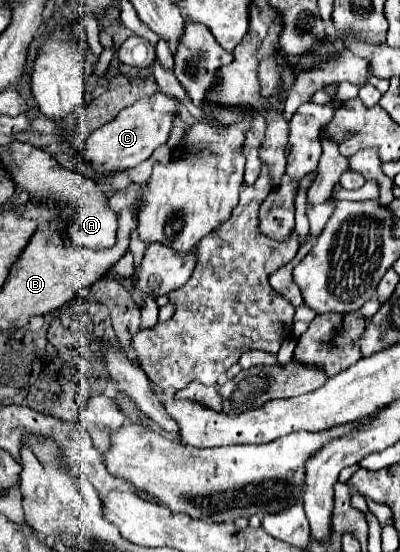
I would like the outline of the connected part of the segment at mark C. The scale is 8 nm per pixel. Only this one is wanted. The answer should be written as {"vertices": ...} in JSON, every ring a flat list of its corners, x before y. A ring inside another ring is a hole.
{"vertices":[[157,92,149,98,141,98,133,106,121,110,115,120,97,128,81,148,79,156,83,162,91,164,97,174,115,174,123,170,131,170,137,164,145,162,155,148,167,142,171,132,171,122,179,110,179,102,175,98,167,98,163,92]]}

